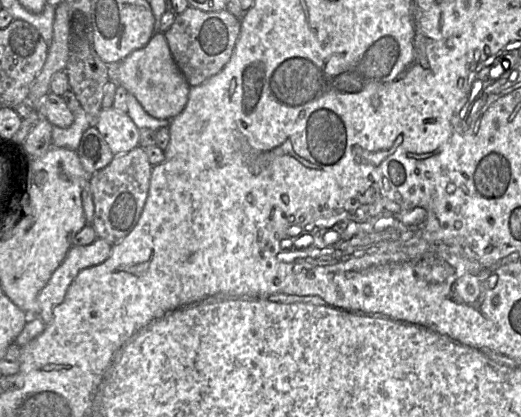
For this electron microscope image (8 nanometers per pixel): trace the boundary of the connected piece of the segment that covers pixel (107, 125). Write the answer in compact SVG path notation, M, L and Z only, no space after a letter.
M114 107L101 110L96 128L114 156L127 153L139 146L140 129L127 113Z

